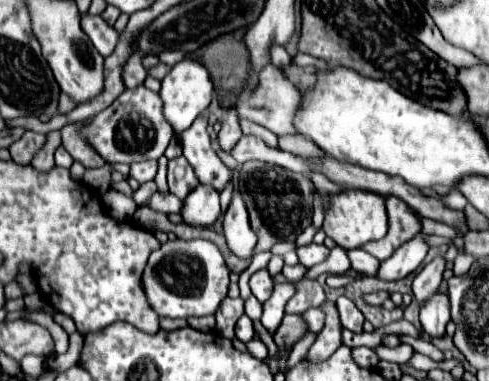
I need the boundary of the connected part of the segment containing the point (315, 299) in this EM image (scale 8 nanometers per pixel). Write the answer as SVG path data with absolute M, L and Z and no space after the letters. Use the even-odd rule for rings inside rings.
M307 280L307 284L299 284L299 308L285 308L285 314L303 314L309 308L319 306L325 300L325 292L315 280Z

